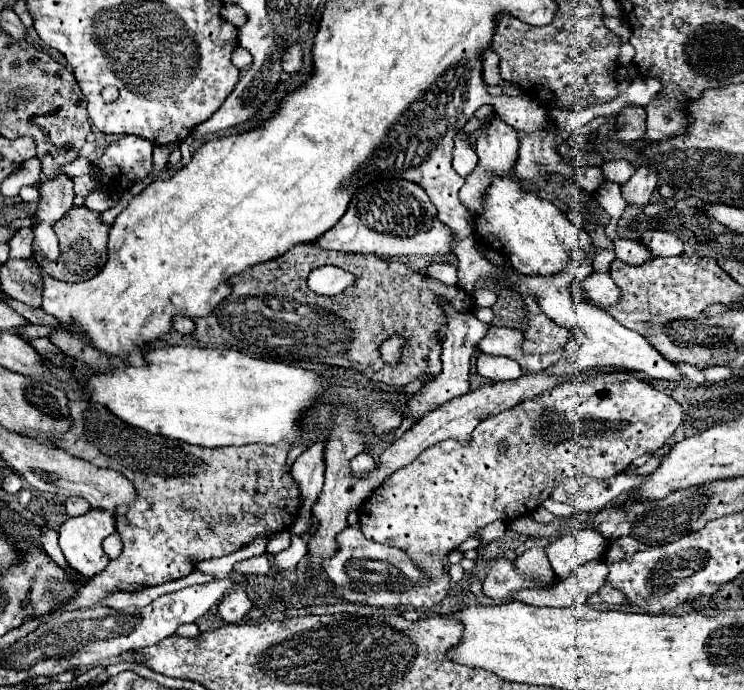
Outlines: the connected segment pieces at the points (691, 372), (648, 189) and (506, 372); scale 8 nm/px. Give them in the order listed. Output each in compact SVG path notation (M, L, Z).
M672 362L683 374L684 377L688 380L693 380L695 383L702 385L708 384L708 380L704 377L701 371L696 367L689 364L684 364L683 362Z
M638 168L634 176L622 186L622 196L630 206L646 206L654 188L656 188L656 172L648 168Z
M480 354L476 360L476 372L492 382L508 382L518 380L522 376L522 368L516 360L504 356L486 356Z

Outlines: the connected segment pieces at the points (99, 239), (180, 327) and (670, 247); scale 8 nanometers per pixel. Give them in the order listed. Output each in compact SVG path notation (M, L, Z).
M86 206L70 208L54 224L54 232L56 232L56 236L60 240L60 256L56 260L40 258L38 262L56 280L64 280L64 282L90 280L104 268L104 264L108 260L108 248L106 248L108 230L110 230L110 224L106 224L98 212L92 212Z
M175 316L173 319L174 328L182 334L191 334L194 331L194 323L186 317Z
M644 230L638 234L640 236L640 244L646 246L646 250L652 254L652 258L666 258L666 256L680 256L684 252L684 242L672 234L672 232L666 232L666 230Z

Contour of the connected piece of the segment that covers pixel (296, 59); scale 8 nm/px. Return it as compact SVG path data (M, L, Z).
M292 44L282 52L282 70L288 74L296 74L302 68L302 52L300 52L300 44Z

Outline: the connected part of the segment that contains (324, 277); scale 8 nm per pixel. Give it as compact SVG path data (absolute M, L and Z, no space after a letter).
M322 266L310 272L308 276L308 286L312 292L320 294L320 296L336 296L340 294L344 288L352 286L354 278L352 274L338 270L336 266Z

